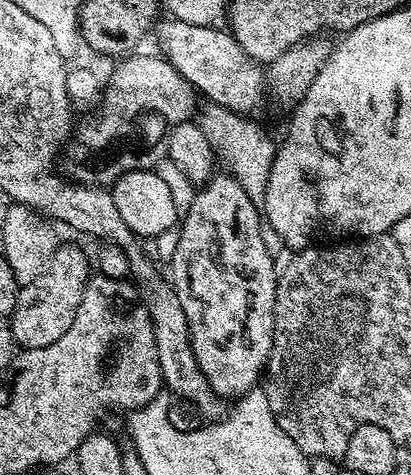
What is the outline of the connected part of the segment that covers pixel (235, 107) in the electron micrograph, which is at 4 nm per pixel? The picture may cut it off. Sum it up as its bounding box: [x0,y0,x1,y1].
[155,18,267,117]

